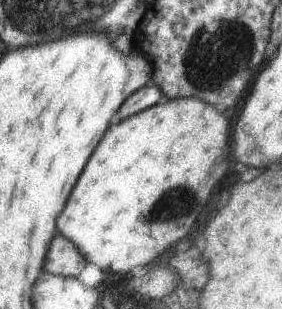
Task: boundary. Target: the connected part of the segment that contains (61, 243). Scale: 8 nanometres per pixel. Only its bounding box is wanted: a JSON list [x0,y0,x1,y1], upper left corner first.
[44,236,86,277]

